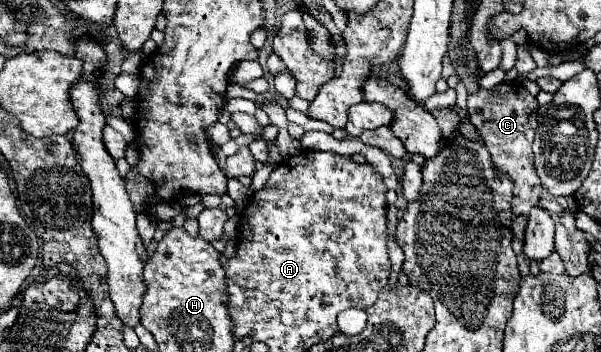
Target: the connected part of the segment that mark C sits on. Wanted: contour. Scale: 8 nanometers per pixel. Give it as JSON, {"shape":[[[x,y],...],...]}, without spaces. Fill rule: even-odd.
{"shape":[[[501,83],[493,89],[479,89],[467,99],[471,123],[481,133],[485,147],[489,147],[495,171],[509,175],[513,181],[513,199],[511,211],[513,217],[525,215],[539,203],[543,193],[543,185],[533,167],[533,151],[531,143],[537,131],[537,99],[517,83]]]}

